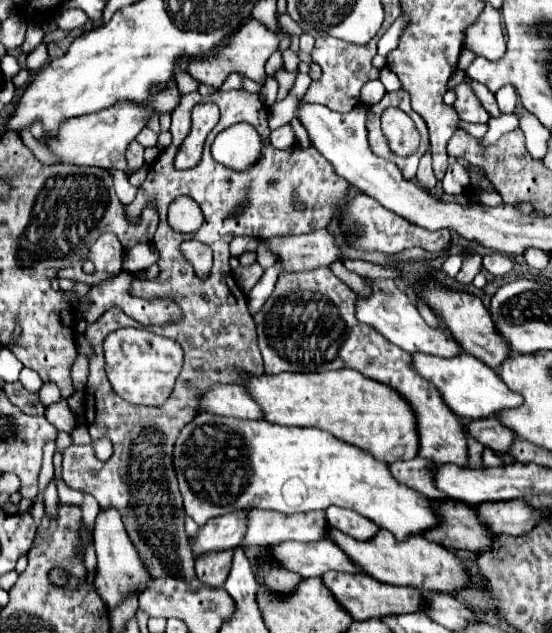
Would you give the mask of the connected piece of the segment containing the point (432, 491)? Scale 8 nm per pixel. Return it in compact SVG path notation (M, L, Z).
M417 456L413 460L399 460L389 464L389 472L393 474L399 484L407 484L409 488L415 488L415 492L423 492L423 496L429 498L447 498L443 492L439 492L431 480L431 462Z

